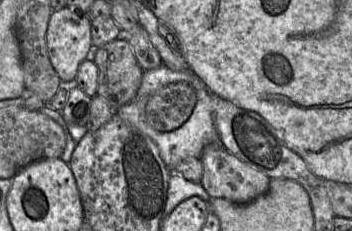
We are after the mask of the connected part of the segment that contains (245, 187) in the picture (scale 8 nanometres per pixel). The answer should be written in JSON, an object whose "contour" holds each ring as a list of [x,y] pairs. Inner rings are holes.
{"contour":[[[219,138],[218,142],[209,143],[203,148],[200,160],[203,165],[200,183],[211,198],[225,198],[234,203],[246,204],[265,194],[269,189],[270,178],[227,151]]]}

